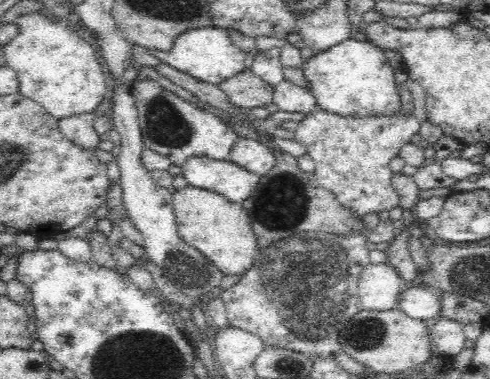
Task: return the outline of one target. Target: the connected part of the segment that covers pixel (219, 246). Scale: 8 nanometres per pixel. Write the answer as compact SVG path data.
M188 186L172 195L172 205L181 240L203 253L225 276L241 276L254 265L259 253L257 235L241 204L230 203L207 189Z

